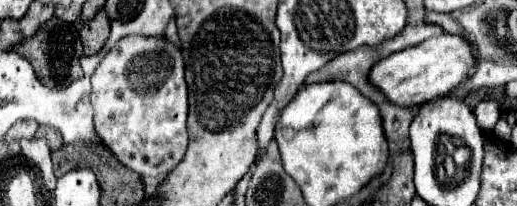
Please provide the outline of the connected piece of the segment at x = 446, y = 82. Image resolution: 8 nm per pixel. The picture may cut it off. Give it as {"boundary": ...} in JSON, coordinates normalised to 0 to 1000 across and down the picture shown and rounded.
{"boundary":[[[853,160],[845,180],[834,180],[810,218],[799,218],[791,238],[779,238],[776,257],[760,257],[756,277],[733,296],[718,335],[714,374],[718,403],[729,413],[745,451],[745,471],[752,471],[752,490],[799,519],[880,442],[892,403],[899,403],[911,374],[919,316],[923,316],[919,228],[903,180]]]}

